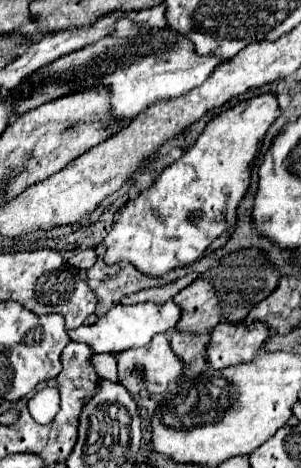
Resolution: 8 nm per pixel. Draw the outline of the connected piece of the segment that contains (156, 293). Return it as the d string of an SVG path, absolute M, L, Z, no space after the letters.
M184 275L178 281L164 285L164 287L152 287L152 289L142 289L134 295L128 295L122 299L122 305L136 305L136 303L156 303L156 305L164 305L166 301L170 301L178 291L182 291L186 285L190 285L196 279L196 275Z

